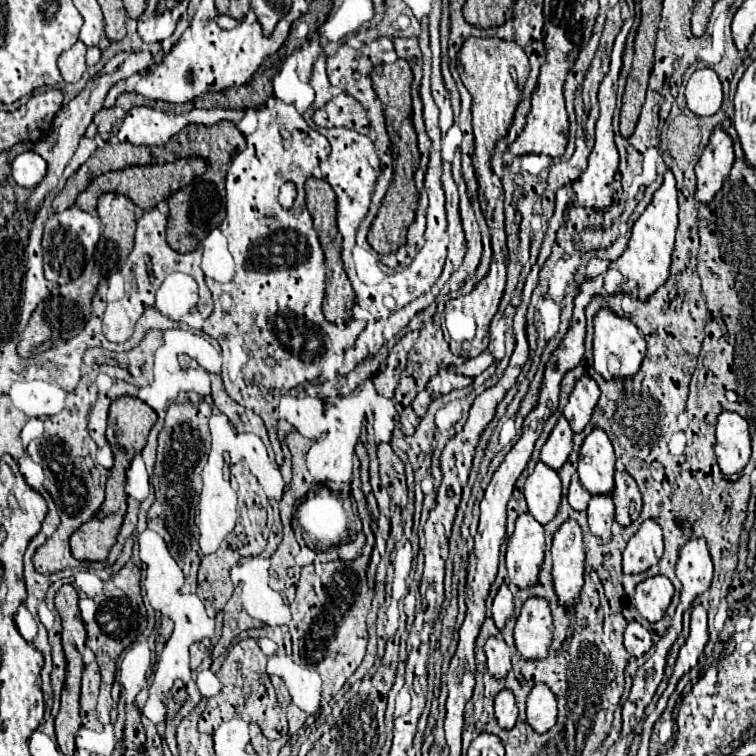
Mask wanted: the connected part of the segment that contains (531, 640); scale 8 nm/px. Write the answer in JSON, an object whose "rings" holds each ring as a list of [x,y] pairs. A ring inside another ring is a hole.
{"rings":[[[530,597],[514,627],[514,643],[524,661],[538,661],[548,655],[552,643],[552,615],[546,599]]]}

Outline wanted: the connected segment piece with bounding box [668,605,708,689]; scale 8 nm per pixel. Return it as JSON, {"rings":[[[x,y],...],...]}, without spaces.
{"rings":[[[698,605],[692,611],[690,637],[686,639],[686,643],[680,649],[680,655],[678,655],[678,661],[676,661],[676,667],[674,667],[674,675],[670,679],[670,687],[668,689],[674,689],[674,685],[678,683],[678,679],[682,679],[698,663],[698,657],[702,655],[706,643],[708,643],[706,609],[702,605]]]}

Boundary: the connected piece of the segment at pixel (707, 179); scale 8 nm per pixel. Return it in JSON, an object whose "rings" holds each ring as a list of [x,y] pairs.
{"rings":[[[716,127],[710,135],[710,141],[696,163],[696,193],[694,199],[700,203],[710,203],[726,177],[730,175],[730,167],[734,163],[734,147],[728,133],[722,127]]]}

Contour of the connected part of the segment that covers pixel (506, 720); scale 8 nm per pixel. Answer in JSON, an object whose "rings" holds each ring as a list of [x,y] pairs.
{"rings":[[[508,689],[500,691],[498,697],[494,699],[494,709],[496,709],[498,725],[502,729],[512,729],[514,723],[516,723],[516,719],[518,719],[518,707],[516,707],[512,691],[508,691]]]}

